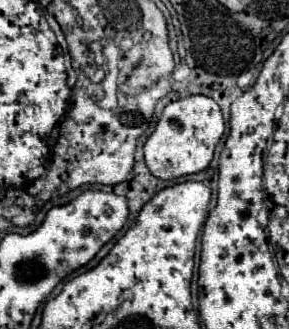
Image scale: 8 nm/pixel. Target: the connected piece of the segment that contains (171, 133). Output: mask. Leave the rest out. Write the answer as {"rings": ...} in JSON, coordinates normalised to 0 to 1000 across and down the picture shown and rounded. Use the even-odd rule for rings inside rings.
{"rings":[[[654,289],[640,301],[599,307],[564,331],[564,350],[502,435],[502,489],[516,508],[547,508],[522,526],[561,547],[599,547],[606,538],[661,532],[702,520],[730,483],[744,441],[758,435],[779,398],[779,374],[758,337],[758,319],[709,289]]]}

